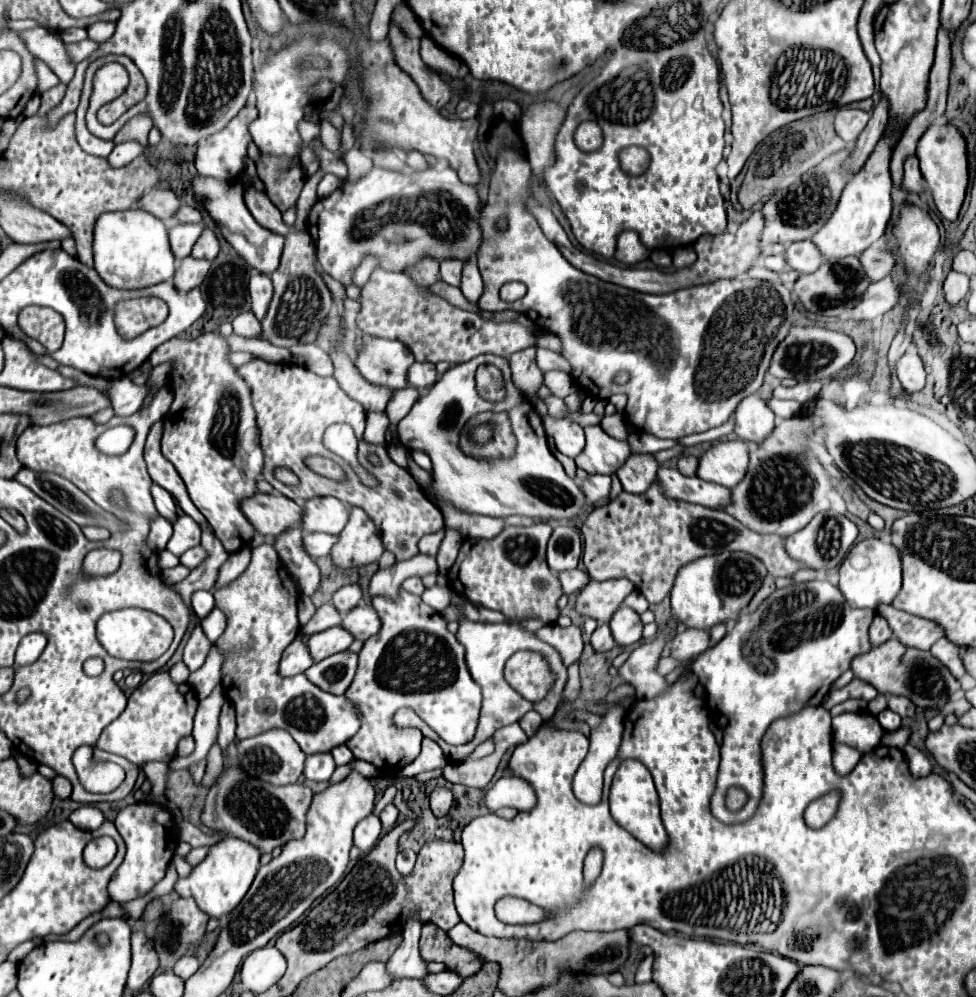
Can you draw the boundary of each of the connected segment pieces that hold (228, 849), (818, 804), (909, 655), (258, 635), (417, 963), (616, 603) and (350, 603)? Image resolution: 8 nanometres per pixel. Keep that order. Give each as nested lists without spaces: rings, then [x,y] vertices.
[[[224,836],[220,844],[208,848],[208,856],[190,872],[188,878],[180,878],[176,882],[176,892],[184,898],[192,896],[196,904],[210,916],[222,916],[228,914],[232,908],[238,906],[238,902],[248,892],[256,872],[260,866],[260,850],[252,848],[252,844],[244,840],[236,840],[232,836]]]
[[[830,792],[828,796],[812,802],[808,808],[806,808],[806,814],[804,814],[804,820],[812,826],[812,828],[822,828],[836,812],[838,808],[838,800],[840,796],[836,792]]]
[[[890,638],[882,646],[876,646],[870,652],[856,656],[852,660],[852,672],[856,678],[872,684],[880,694],[906,696],[920,708],[938,708],[950,698],[950,694],[960,690],[960,682],[940,660],[936,660],[930,652],[906,648],[896,638]]]
[[[264,542],[254,546],[252,560],[244,574],[230,586],[214,590],[212,594],[216,608],[226,616],[226,630],[216,640],[216,646],[224,654],[222,686],[236,708],[236,736],[240,740],[270,728],[284,728],[306,754],[318,754],[330,752],[356,734],[360,720],[356,708],[348,704],[344,696],[320,690],[304,674],[292,678],[278,676],[280,654],[300,630],[296,618],[300,592],[292,576],[284,572],[280,558],[270,544]]]
[[[412,918],[408,920],[402,936],[404,942],[398,946],[398,950],[390,956],[386,962],[386,970],[392,980],[402,980],[402,978],[422,978],[426,976],[426,966],[419,954],[420,928],[422,924]]]
[[[604,580],[604,582],[590,582],[582,588],[576,596],[574,610],[582,616],[594,618],[596,622],[604,624],[612,618],[612,614],[620,608],[624,598],[634,590],[634,584],[628,580]]]
[[[352,584],[352,586],[344,586],[340,588],[334,596],[332,596],[332,602],[334,608],[340,612],[340,614],[346,614],[348,610],[352,610],[362,598],[362,590],[358,584]]]

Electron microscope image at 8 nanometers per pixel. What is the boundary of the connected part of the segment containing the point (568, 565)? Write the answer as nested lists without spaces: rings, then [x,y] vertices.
[[[556,526],[550,540],[546,560],[550,570],[562,572],[578,566],[582,554],[582,542],[574,526]]]

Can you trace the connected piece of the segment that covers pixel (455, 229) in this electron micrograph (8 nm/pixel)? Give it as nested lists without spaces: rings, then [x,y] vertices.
[[[430,166],[428,170],[424,172],[416,172],[414,176],[410,174],[400,174],[400,172],[392,172],[392,170],[384,170],[384,168],[372,168],[372,172],[368,176],[364,176],[360,182],[356,184],[348,184],[344,182],[344,186],[340,190],[336,190],[334,194],[330,194],[328,198],[322,198],[314,204],[310,216],[308,216],[308,232],[314,240],[314,246],[318,250],[318,262],[322,266],[324,272],[328,272],[334,280],[342,282],[342,284],[352,284],[352,272],[354,268],[360,264],[360,260],[366,256],[366,254],[374,254],[380,258],[380,266],[386,268],[386,270],[392,270],[392,272],[402,272],[404,268],[416,264],[422,256],[432,256],[432,258],[438,258],[438,260],[444,260],[444,258],[460,258],[460,260],[468,260],[472,256],[476,256],[476,250],[478,250],[478,244],[482,240],[482,234],[480,234],[480,226],[478,226],[478,214],[480,214],[480,200],[478,200],[478,194],[476,194],[476,188],[474,186],[466,186],[460,182],[458,174],[448,168],[448,166]]]

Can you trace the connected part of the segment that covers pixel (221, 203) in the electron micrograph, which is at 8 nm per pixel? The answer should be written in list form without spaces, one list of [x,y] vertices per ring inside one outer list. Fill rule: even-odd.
[[[196,174],[196,178],[192,180],[192,190],[194,190],[196,202],[212,216],[212,220],[218,224],[222,236],[234,246],[234,250],[262,274],[272,274],[276,270],[276,266],[280,264],[284,236],[262,228],[252,218],[252,214],[248,212],[248,208],[244,204],[244,184],[236,182],[236,180],[234,180],[234,184],[224,184],[224,180],[212,180],[208,176]]]

